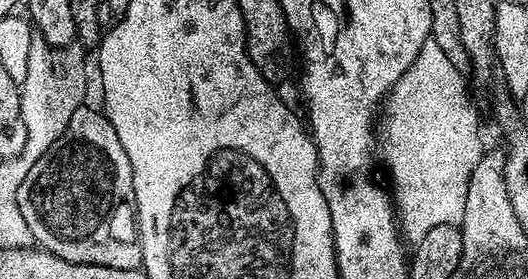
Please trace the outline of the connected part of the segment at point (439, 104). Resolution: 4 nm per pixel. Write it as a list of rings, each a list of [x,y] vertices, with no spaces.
[[[429,38],[422,49],[418,49],[414,65],[398,77],[383,100],[382,122],[378,127],[378,155],[388,166],[388,175],[392,178],[390,194],[400,233],[409,244],[422,241],[422,237],[437,225],[458,225],[466,217],[466,189],[470,189],[470,177],[486,150],[486,144],[480,140],[480,119],[467,90],[465,72],[454,69],[450,57],[446,57],[441,47]]]

